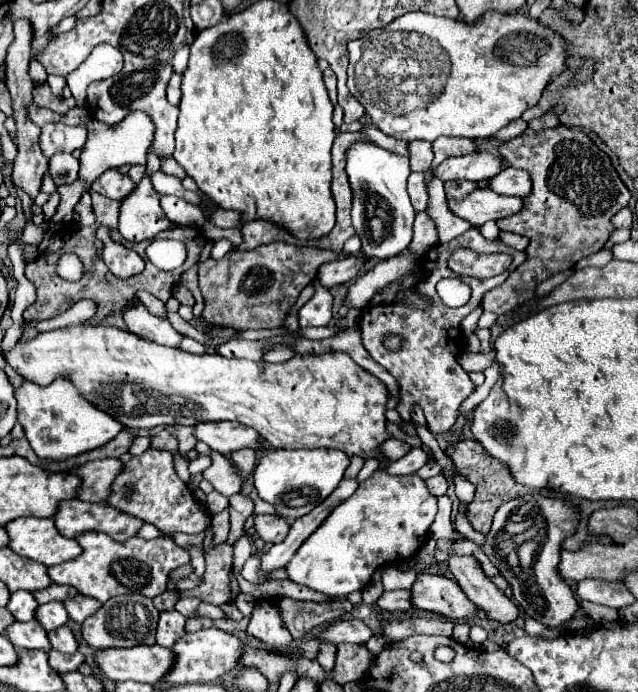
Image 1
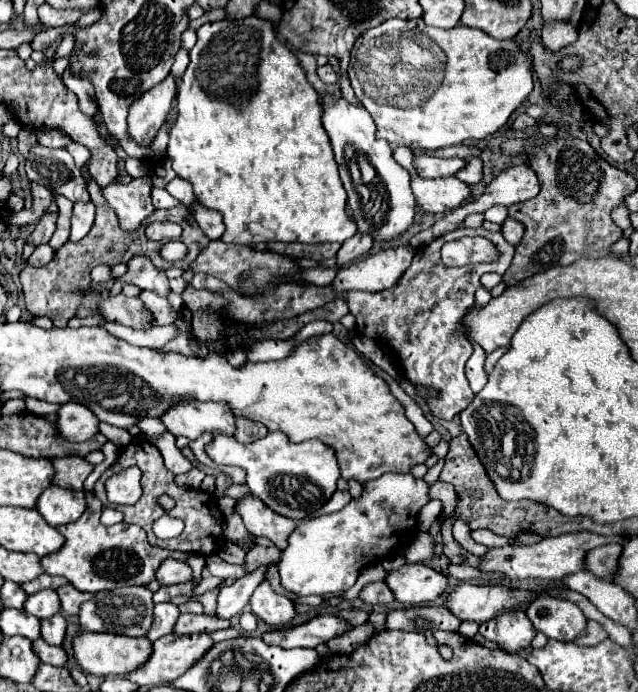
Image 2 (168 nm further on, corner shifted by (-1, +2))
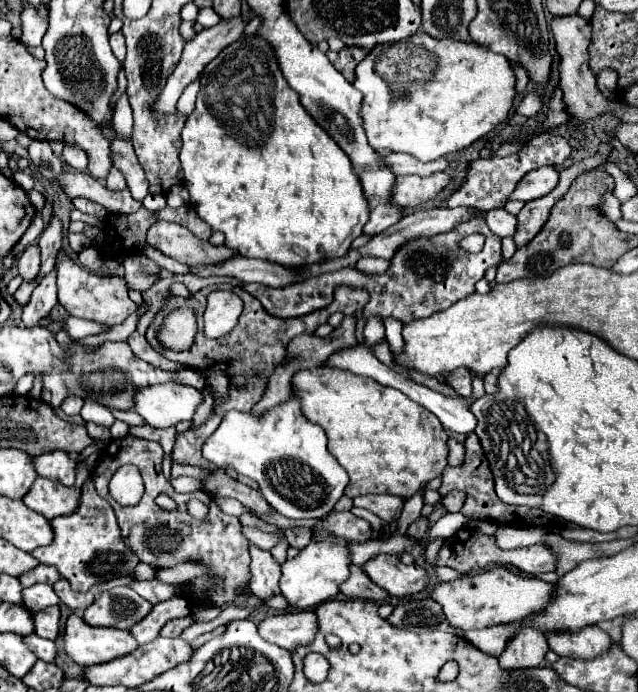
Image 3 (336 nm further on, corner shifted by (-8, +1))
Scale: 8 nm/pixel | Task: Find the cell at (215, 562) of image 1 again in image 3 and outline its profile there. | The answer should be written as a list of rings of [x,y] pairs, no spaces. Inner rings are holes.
[[[152,579],[152,581],[134,581],[130,585],[138,595],[142,595],[144,599],[148,599],[152,605],[164,601],[164,599],[170,599],[176,595],[176,585],[170,585],[170,583],[162,583],[158,579]]]

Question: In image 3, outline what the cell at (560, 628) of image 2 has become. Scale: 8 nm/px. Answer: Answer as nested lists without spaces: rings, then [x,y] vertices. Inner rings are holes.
[[[588,625],[580,631],[552,631],[546,635],[548,645],[562,657],[572,659],[592,659],[608,651],[612,641],[596,625]]]

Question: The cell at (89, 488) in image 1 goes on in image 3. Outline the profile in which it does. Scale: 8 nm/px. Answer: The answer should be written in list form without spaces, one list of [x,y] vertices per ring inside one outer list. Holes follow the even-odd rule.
[[[52,451],[52,453],[44,453],[40,457],[34,457],[34,465],[36,465],[36,471],[40,473],[40,477],[60,481],[62,485],[68,485],[68,487],[74,485],[74,481],[76,481],[78,461],[72,459],[66,451]]]

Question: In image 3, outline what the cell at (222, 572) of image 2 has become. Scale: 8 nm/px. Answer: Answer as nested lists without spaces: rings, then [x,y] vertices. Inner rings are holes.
[[[182,563],[182,565],[170,567],[170,569],[158,569],[156,579],[164,581],[164,583],[180,585],[180,583],[186,583],[186,581],[192,581],[192,579],[202,577],[204,573],[210,573],[210,567],[194,565],[194,563]]]

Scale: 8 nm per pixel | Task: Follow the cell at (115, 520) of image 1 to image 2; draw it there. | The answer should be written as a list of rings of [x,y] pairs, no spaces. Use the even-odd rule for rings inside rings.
[[[49,486],[41,496],[37,498],[37,510],[39,514],[51,524],[53,528],[75,522],[81,518],[81,512],[85,512],[87,502],[83,492],[69,492],[67,488]]]

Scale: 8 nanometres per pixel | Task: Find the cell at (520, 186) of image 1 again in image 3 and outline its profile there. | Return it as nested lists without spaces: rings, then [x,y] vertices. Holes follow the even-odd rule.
[[[540,167],[540,169],[526,173],[518,181],[508,201],[524,201],[524,203],[534,201],[538,197],[548,195],[556,185],[558,185],[558,171],[554,167]]]

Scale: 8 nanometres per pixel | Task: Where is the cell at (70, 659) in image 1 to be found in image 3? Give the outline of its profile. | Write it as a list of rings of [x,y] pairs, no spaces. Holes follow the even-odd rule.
[[[26,635],[24,637],[24,643],[28,645],[28,649],[42,661],[48,661],[52,663],[56,659],[56,645],[54,641],[48,641],[48,639],[42,639],[38,635]]]

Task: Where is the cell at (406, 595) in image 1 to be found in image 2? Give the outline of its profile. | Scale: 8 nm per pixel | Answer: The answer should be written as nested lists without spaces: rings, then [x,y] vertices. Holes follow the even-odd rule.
[[[371,582],[367,586],[363,586],[363,590],[359,592],[359,598],[365,602],[365,604],[393,604],[395,598],[393,598],[393,592],[387,588],[385,582]]]

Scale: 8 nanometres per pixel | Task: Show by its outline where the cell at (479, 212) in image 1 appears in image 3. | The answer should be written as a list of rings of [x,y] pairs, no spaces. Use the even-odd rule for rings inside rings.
[[[436,173],[432,177],[398,177],[396,189],[392,191],[392,201],[402,207],[420,207],[436,199],[452,183],[448,173]]]

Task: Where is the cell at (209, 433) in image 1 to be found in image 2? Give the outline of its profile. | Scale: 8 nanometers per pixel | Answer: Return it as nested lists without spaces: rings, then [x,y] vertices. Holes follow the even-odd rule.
[[[179,400],[159,418],[167,432],[173,436],[185,436],[189,440],[199,438],[205,430],[217,434],[235,432],[235,416],[229,404],[201,402],[201,400]]]

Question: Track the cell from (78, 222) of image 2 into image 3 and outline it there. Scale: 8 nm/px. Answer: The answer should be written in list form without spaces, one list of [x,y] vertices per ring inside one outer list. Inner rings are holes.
[[[56,267],[44,277],[44,281],[40,281],[40,285],[34,289],[28,305],[24,307],[22,311],[22,323],[26,327],[36,327],[38,325],[38,319],[46,317],[52,307],[56,305]]]

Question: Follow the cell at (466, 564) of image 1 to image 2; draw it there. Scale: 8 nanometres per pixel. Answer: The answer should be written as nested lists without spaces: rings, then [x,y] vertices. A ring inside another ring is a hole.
[[[509,612],[479,626],[479,634],[509,654],[525,652],[535,638],[535,628],[525,612]]]

